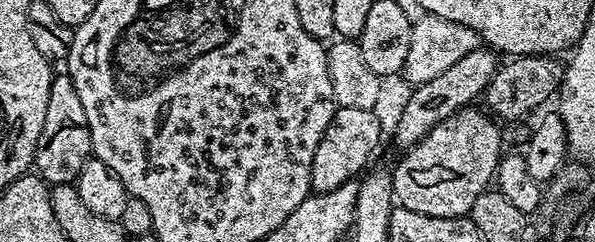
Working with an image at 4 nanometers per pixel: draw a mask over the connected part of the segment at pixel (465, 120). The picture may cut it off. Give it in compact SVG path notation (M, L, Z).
M477 108L447 116L421 142L402 153L405 155L391 170L393 197L400 205L411 208L411 212L423 212L423 216L463 218L481 193L490 189L503 157L501 130L484 109L473 109Z

